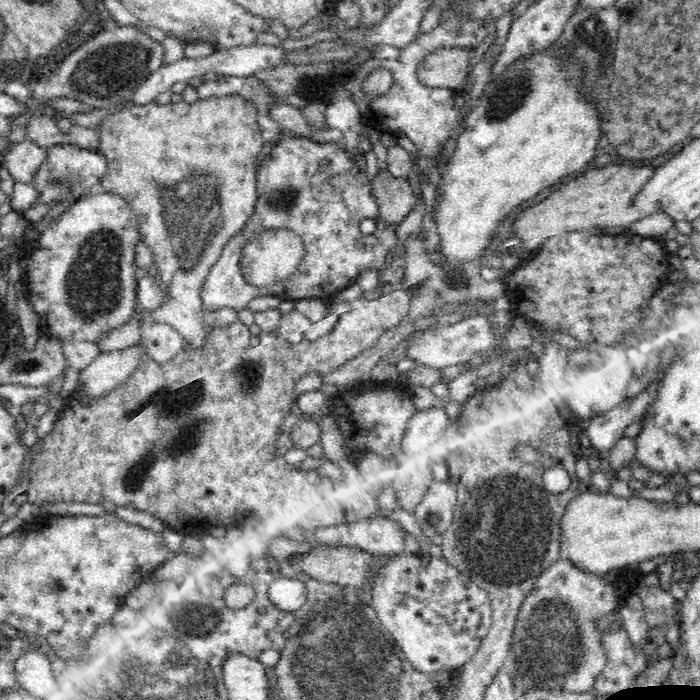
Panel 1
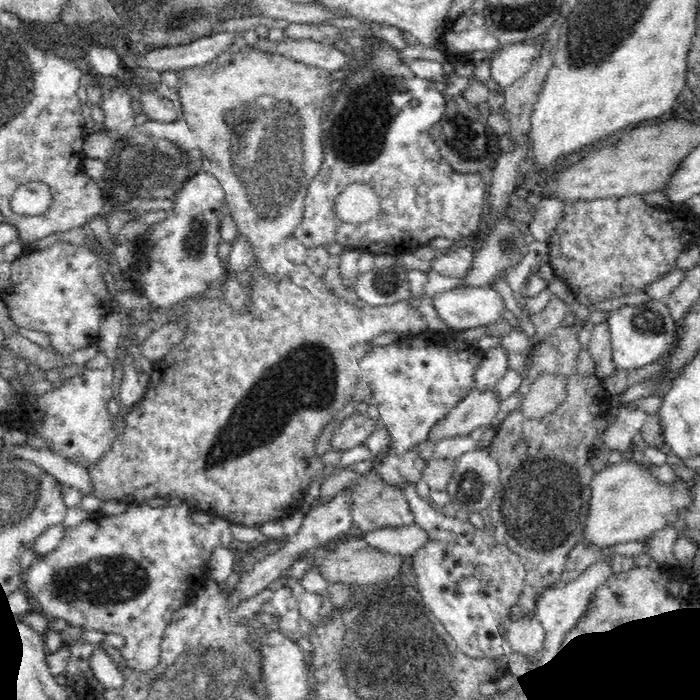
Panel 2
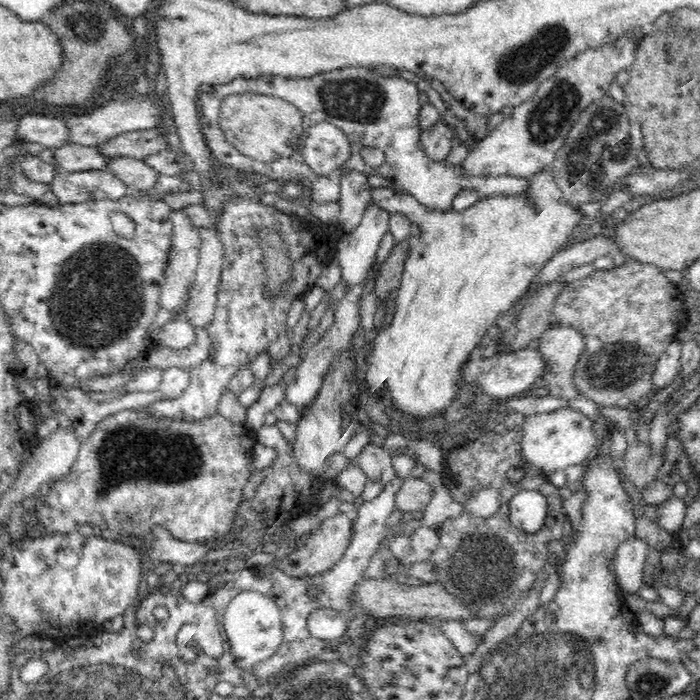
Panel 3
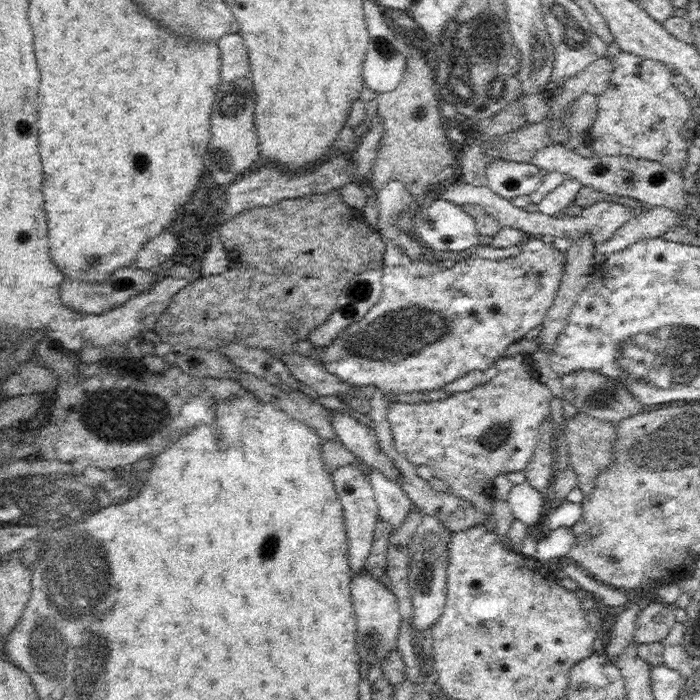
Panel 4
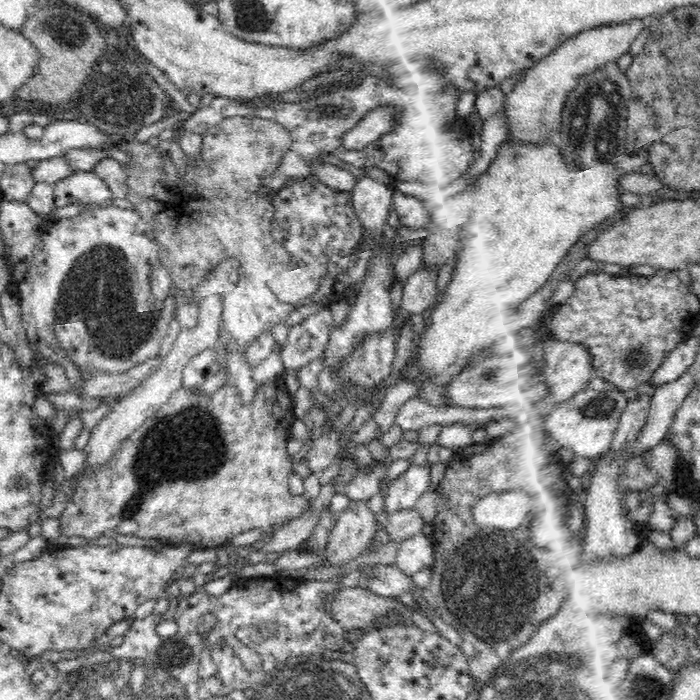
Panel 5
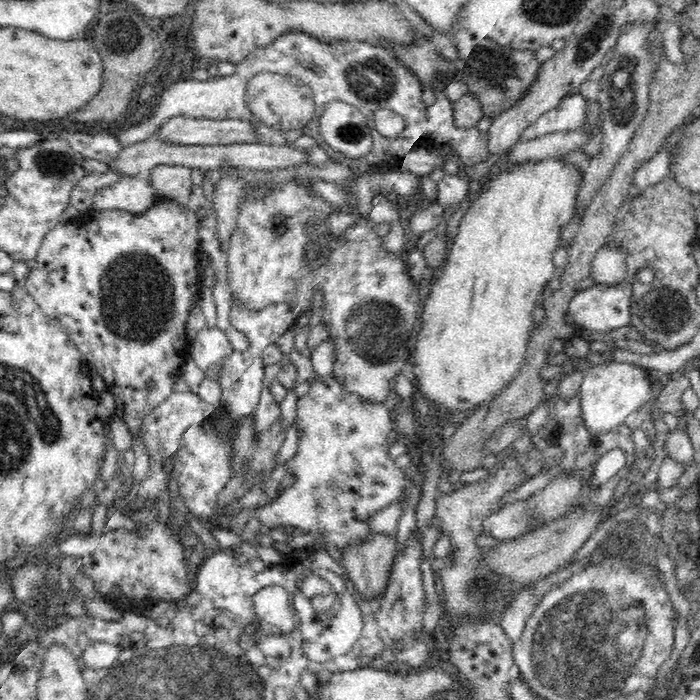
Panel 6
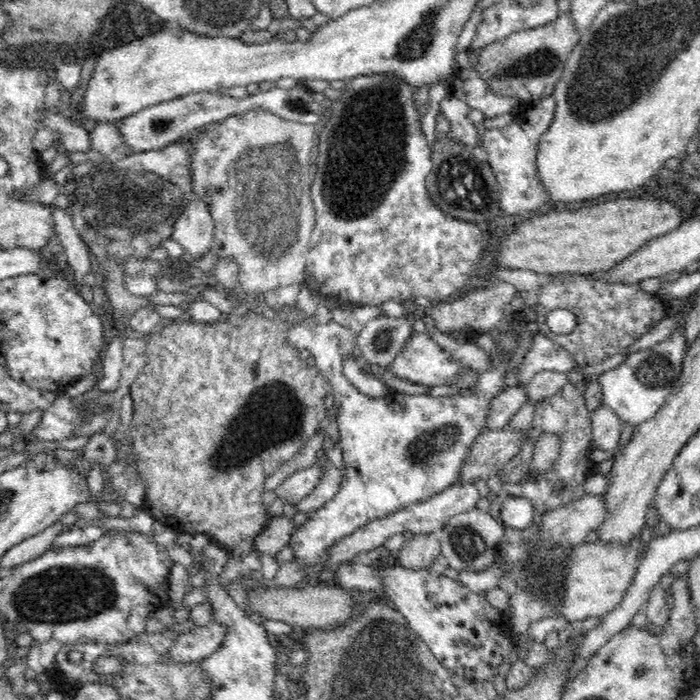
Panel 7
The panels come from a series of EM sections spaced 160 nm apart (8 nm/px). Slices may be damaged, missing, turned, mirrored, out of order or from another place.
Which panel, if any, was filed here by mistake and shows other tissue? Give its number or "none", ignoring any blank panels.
4

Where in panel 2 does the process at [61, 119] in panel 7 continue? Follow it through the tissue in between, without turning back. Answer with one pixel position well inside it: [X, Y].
[116, 105]

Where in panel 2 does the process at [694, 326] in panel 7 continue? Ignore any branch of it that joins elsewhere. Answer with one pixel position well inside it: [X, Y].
[679, 302]

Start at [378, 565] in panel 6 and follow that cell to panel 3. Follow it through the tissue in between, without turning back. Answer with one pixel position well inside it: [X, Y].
[326, 546]

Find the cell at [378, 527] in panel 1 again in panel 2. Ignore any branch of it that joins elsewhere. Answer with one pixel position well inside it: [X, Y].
[406, 540]

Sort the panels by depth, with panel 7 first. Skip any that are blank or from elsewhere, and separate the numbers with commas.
7, 2, 1, 5, 3, 6

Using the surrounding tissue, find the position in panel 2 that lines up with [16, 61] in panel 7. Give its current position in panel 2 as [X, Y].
[50, 26]

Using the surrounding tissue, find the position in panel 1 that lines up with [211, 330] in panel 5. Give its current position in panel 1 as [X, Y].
[172, 319]

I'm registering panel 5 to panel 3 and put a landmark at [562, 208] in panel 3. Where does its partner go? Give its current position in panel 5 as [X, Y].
[574, 206]

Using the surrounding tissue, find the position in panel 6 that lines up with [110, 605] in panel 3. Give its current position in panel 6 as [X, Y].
[182, 582]

